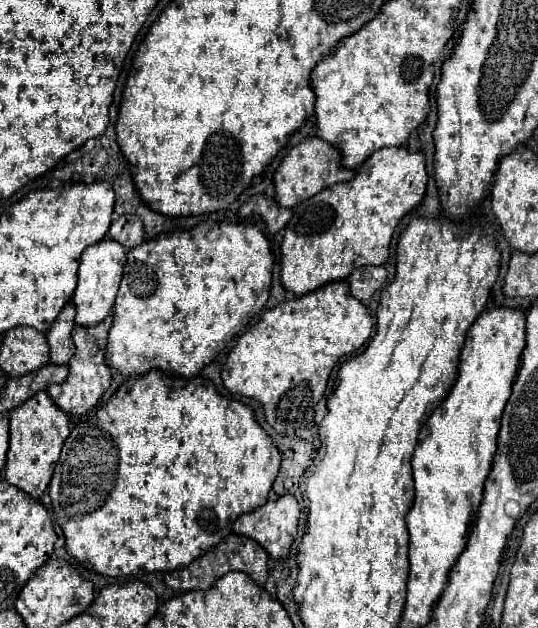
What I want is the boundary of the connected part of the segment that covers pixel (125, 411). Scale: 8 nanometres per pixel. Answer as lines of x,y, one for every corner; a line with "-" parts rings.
160,371
144,375
140,379
128,379
120,385
120,389
110,397
110,401
94,411
94,415
88,415
86,421
78,423
70,437
64,441
60,461
54,467
54,475
50,481
50,499
54,509
54,519
60,525
64,537
66,537
66,551
86,569
96,571
98,575
106,577
132,577
142,571
154,573
154,571
174,571
178,567
190,565
194,559
198,559
206,549
218,545
224,541
226,535
232,533
232,523
248,513
258,509
262,503
268,501
268,493
272,489
272,483
280,469
280,453
274,445
274,441
264,433
264,429
256,423
252,407
224,399
214,387
212,381
204,381
200,377
194,379
180,379
180,377
168,377

